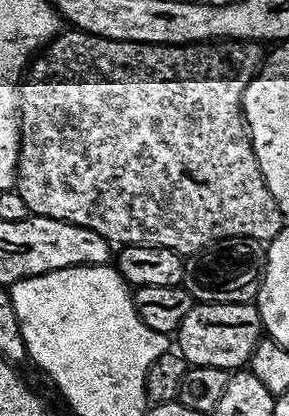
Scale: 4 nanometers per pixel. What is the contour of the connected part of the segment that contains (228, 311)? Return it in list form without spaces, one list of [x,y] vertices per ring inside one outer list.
[[[200,302],[184,316],[176,331],[176,350],[190,366],[211,366],[233,372],[249,363],[256,344],[264,337],[257,305],[248,302]]]

